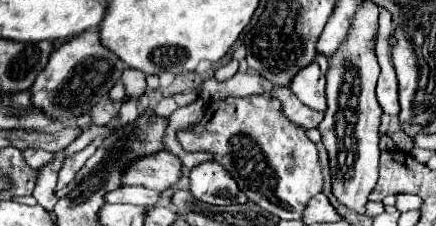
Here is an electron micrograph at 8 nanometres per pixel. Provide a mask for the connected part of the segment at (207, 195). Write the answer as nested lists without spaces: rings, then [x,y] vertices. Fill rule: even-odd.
[[[201,162],[189,174],[191,192],[197,200],[217,206],[245,204],[247,196],[237,188],[237,182],[217,162]]]

